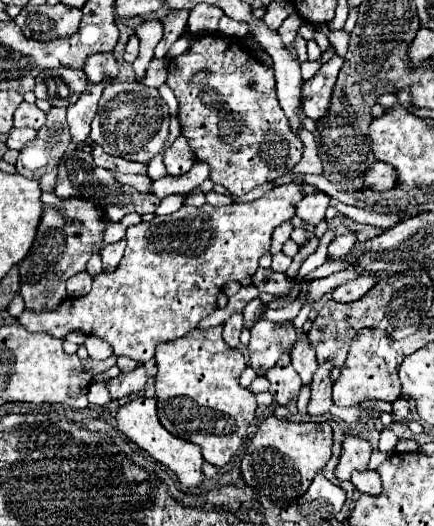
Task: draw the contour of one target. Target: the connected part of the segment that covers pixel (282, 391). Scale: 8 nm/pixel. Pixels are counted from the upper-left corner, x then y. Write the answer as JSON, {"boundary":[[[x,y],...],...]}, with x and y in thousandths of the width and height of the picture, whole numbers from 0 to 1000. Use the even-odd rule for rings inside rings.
{"boundary":[[[657,675],[652,683],[643,683],[638,698],[629,698],[629,705],[615,705],[611,717],[624,728],[620,747],[629,751],[634,766],[661,774],[666,785],[680,789],[684,785],[680,762],[684,762],[694,728],[689,728],[689,713],[680,713],[680,702],[671,698],[671,679]]]}

